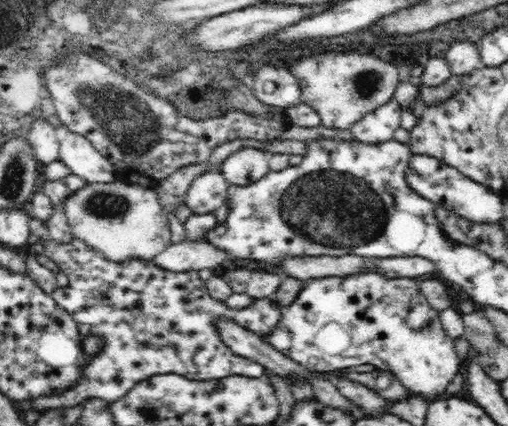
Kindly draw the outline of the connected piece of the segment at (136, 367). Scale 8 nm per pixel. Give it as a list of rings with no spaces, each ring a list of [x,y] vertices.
[[[75,236],[68,244],[58,244],[51,238],[33,239],[30,250],[56,262],[68,277],[68,285],[50,295],[72,316],[80,334],[102,337],[105,344],[98,354],[88,356],[76,386],[62,394],[30,400],[33,410],[76,406],[89,398],[116,402],[135,384],[157,374],[178,373],[190,380],[266,374],[262,365],[234,354],[220,340],[216,322],[224,317],[265,338],[281,320],[280,305],[272,297],[254,299],[240,310],[228,308],[225,301],[210,297],[196,270],[174,272],[138,259],[112,262]]]

